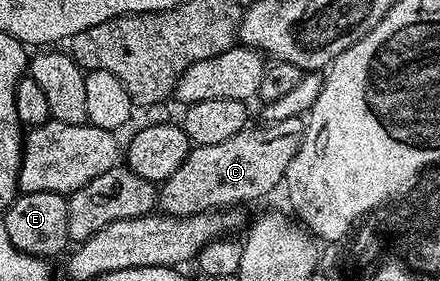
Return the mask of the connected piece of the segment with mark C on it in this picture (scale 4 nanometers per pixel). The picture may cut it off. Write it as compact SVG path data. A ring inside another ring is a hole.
M298 117L265 123L261 127L246 126L235 137L219 145L193 147L189 156L159 187L159 207L166 215L198 215L204 211L233 209L236 203L261 199L282 186L287 165L295 157L305 136L306 120Z

